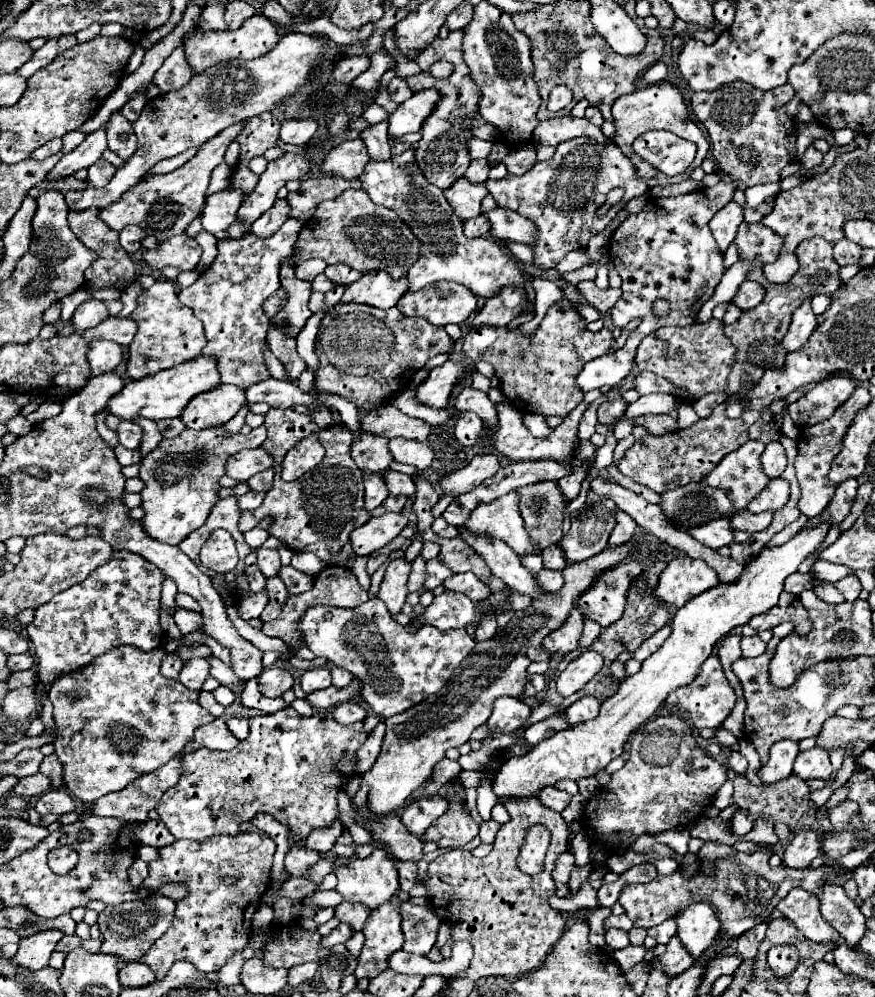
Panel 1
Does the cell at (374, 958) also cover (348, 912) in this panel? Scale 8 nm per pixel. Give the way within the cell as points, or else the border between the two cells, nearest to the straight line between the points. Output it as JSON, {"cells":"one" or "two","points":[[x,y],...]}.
{"cells":"two","points":[[362,932],[363,927],[365,926],[365,923],[367,922],[367,919],[369,918],[369,915],[371,914],[372,910]]}

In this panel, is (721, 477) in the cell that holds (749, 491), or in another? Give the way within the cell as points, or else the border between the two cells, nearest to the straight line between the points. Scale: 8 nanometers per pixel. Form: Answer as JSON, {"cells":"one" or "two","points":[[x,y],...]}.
{"cells":"one","points":[[736,487]]}

